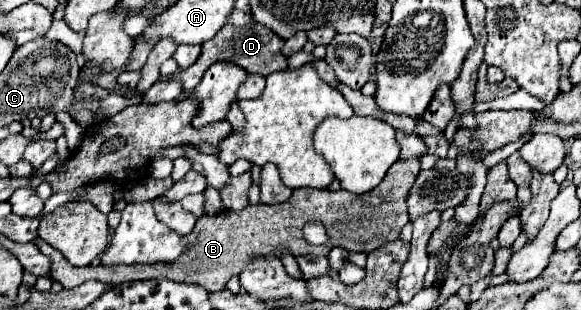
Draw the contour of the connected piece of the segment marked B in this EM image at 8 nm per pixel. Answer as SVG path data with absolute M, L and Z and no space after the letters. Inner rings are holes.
M420 158L416 160L398 160L384 180L366 194L352 194L346 190L320 190L320 188L300 188L294 192L294 196L282 204L266 206L248 206L242 212L230 212L224 210L216 216L202 216L198 218L198 226L192 234L184 238L184 244L188 244L188 252L180 256L180 260L174 260L172 264L116 264L116 266L84 266L76 268L72 266L56 248L44 244L44 240L36 238L36 246L42 254L52 258L52 274L50 278L60 282L64 288L80 286L88 280L98 280L108 286L116 286L122 282L134 282L134 280L154 280L154 278L168 278L172 282L188 282L188 284L200 284L208 292L224 290L228 278L240 274L248 262L254 256L276 256L280 258L282 252L292 252L294 256L306 254L306 256L328 256L328 252L334 246L340 246L348 252L372 252L380 248L386 242L398 240L400 230L410 222L406 198L408 188L412 188L416 176L420 172ZM322 220L328 232L328 242L322 246L311 246L304 238L302 229L307 221Z

